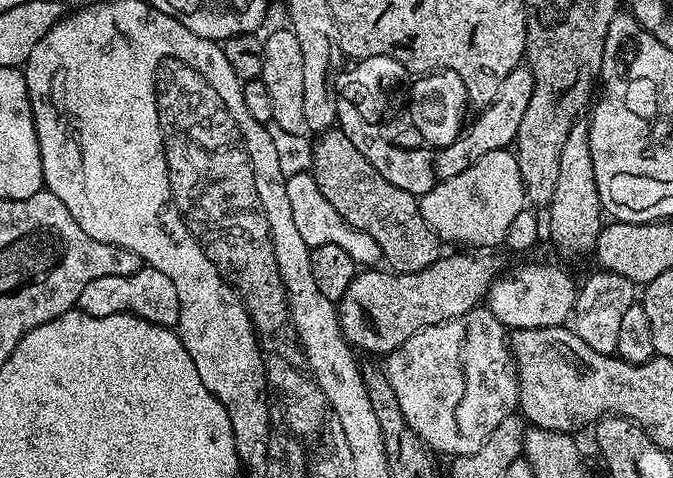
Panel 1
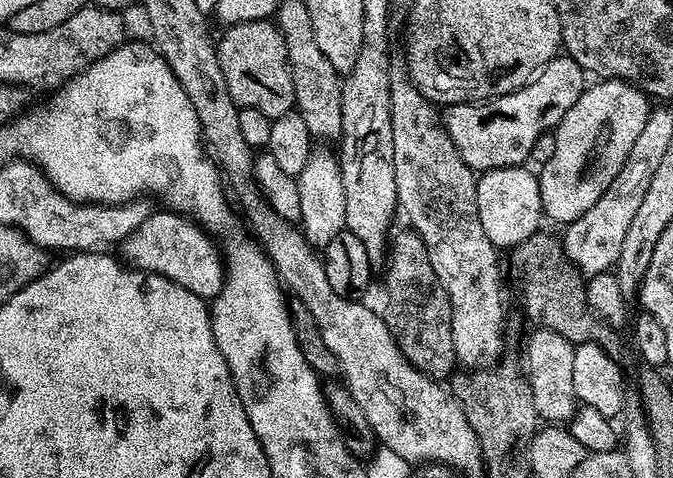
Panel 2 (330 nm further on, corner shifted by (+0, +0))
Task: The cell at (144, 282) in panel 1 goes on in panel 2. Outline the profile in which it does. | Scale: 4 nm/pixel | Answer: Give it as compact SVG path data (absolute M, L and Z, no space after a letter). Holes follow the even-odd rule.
M171 210L163 211L153 211L142 222L142 226L138 226L138 230L123 240L123 259L139 271L156 272L159 276L178 282L178 286L190 290L190 294L198 294L204 301L211 301L224 285L226 264L222 252L220 254L216 249L212 241L215 239L195 220Z

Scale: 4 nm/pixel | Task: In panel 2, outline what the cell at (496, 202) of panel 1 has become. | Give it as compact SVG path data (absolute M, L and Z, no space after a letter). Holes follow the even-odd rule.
M601 79L592 83L585 87L566 118L556 125L554 156L538 172L545 217L557 220L560 226L582 218L606 194L606 186L618 178L618 170L622 170L630 150L634 150L634 141L648 121L650 97L644 89L626 80Z

